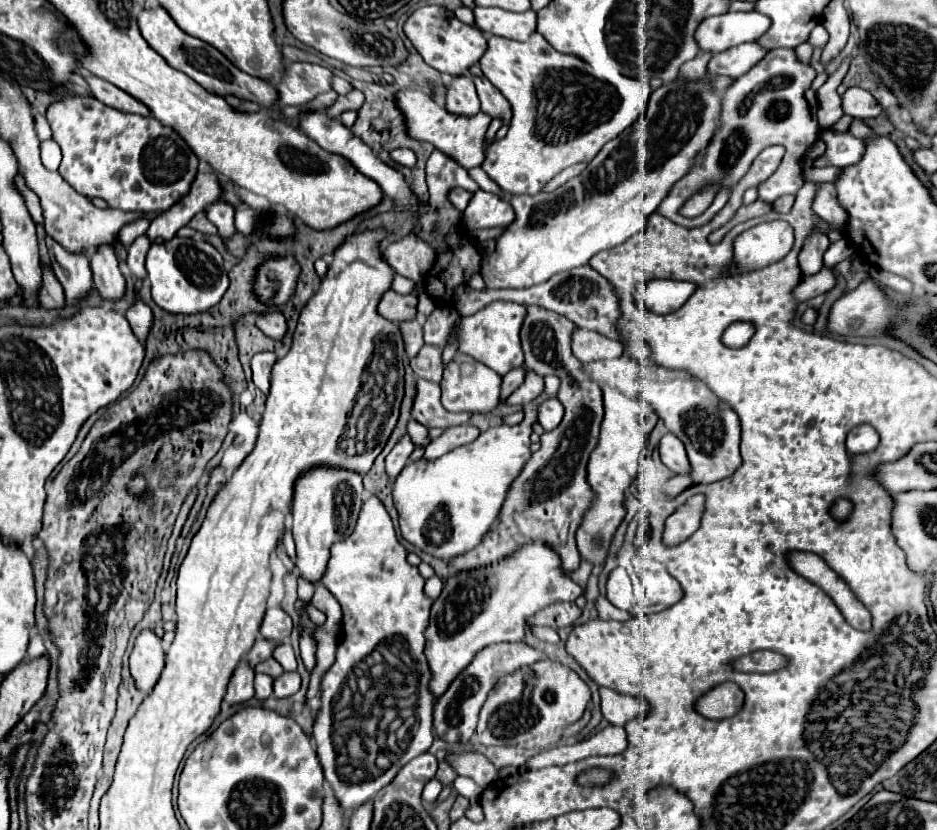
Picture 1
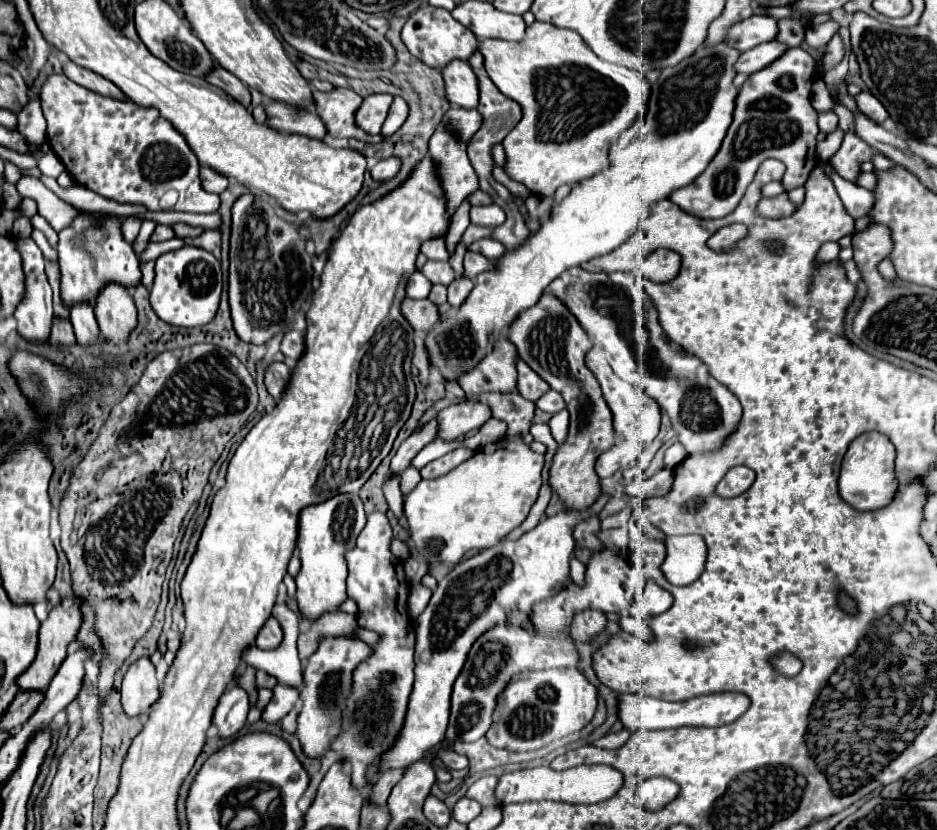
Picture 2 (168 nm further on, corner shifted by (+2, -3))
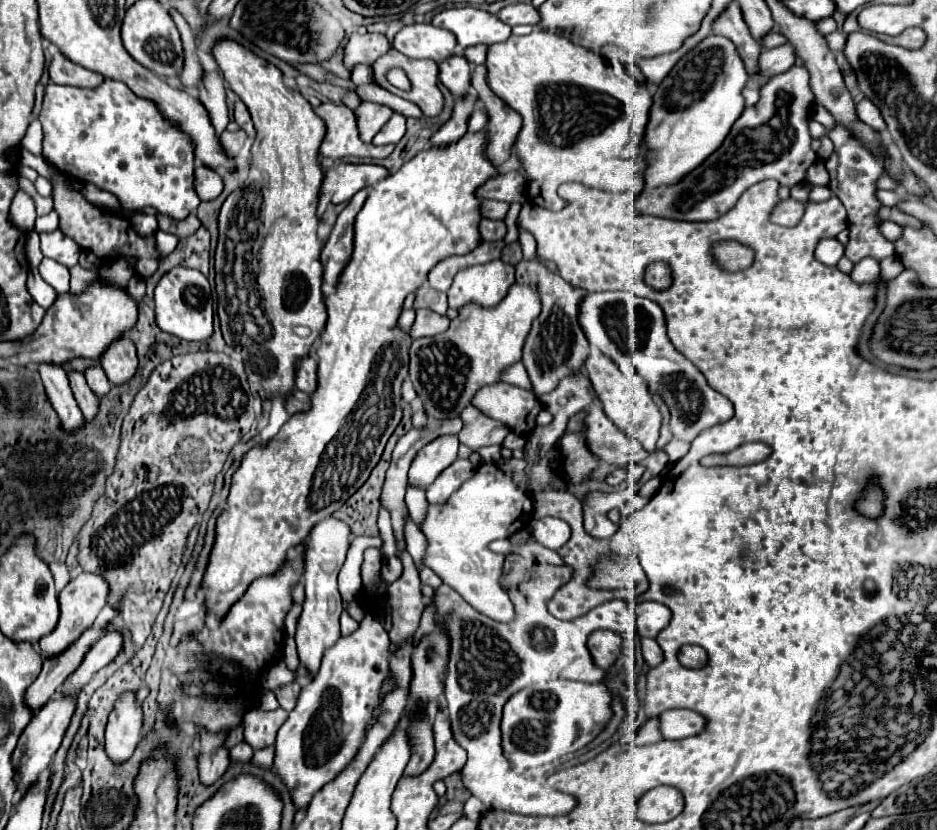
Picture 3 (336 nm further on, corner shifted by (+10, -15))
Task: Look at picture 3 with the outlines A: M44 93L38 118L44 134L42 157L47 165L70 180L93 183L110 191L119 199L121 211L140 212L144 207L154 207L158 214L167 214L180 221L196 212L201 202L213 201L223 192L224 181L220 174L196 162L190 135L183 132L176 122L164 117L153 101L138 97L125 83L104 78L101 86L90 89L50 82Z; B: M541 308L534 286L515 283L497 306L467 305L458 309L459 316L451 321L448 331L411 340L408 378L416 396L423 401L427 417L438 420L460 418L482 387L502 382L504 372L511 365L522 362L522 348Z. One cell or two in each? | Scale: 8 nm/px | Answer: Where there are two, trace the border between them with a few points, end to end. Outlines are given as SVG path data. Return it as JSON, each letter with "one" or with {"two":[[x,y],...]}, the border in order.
{"A":{"two":[[197,163],[193,167],[193,186],[194,191],[202,201]]},"B":"one"}

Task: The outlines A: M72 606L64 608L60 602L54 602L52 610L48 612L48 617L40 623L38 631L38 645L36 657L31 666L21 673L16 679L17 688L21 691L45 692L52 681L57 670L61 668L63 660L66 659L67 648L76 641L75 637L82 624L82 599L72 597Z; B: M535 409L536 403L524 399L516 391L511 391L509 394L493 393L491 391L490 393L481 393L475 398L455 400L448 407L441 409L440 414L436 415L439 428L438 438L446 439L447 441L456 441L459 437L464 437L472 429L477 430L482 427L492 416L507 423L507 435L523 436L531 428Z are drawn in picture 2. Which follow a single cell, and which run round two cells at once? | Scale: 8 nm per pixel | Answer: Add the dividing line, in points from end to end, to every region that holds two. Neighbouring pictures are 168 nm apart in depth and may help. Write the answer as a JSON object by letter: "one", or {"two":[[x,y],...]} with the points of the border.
{"A":"one","B":{"two":[[475,398],[476,401],[485,403],[492,415]]}}

